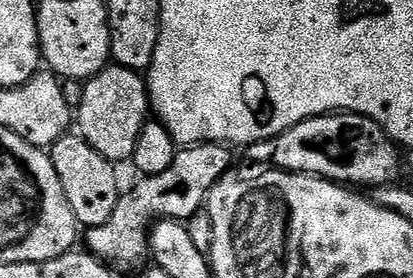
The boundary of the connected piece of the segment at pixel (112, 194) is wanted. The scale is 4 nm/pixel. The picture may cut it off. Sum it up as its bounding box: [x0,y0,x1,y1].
[50,135,122,227]

